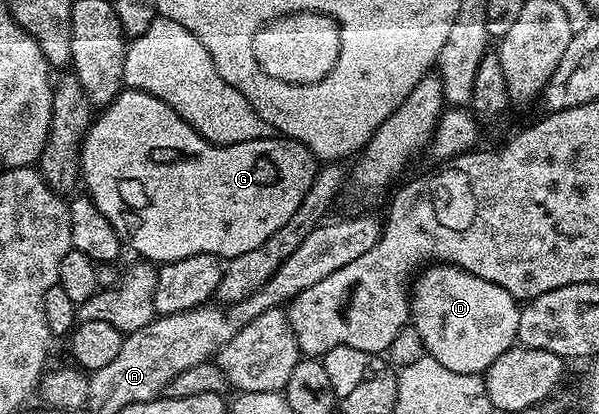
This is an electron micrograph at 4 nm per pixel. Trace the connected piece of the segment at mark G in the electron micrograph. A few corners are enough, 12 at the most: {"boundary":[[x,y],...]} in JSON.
{"boundary":[[125,87],[81,143],[87,195],[166,265],[267,243],[319,162],[213,145]]}

